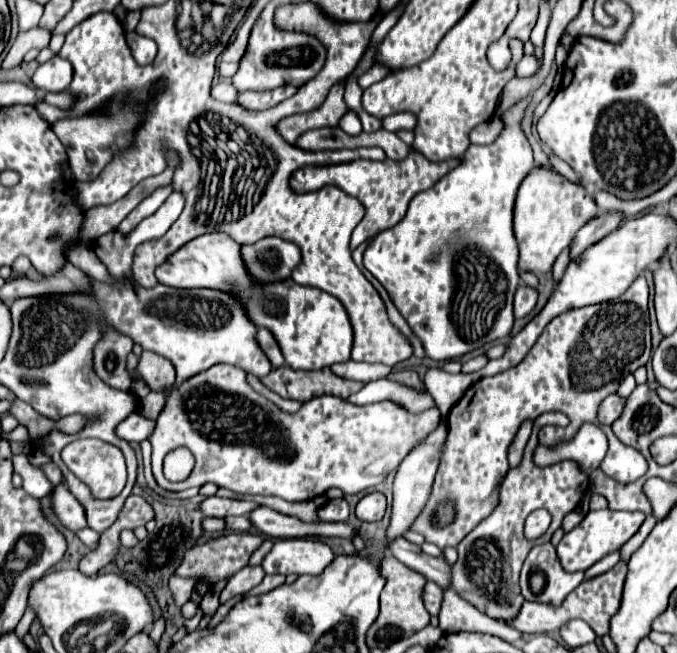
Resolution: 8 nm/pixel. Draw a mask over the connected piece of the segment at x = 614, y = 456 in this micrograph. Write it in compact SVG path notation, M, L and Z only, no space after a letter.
M605 430L605 434L609 438L609 450L607 450L607 456L599 468L609 478L613 478L621 484L629 484L631 480L645 476L647 460L635 448L621 444L611 430Z

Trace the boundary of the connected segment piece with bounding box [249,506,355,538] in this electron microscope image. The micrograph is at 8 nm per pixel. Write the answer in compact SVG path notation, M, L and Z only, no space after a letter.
M259 506L253 512L249 512L249 520L253 528L257 528L261 534L271 536L271 538L299 538L299 536L353 538L355 536L355 530L351 524L345 524L345 522L307 524L307 522L297 520L295 516L285 516L265 506Z

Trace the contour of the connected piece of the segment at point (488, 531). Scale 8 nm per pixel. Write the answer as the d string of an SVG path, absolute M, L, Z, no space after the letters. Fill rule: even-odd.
M547 412L541 414L535 422L533 422L533 434L525 446L525 454L523 460L517 468L511 468L507 472L507 476L503 478L501 484L501 502L499 506L473 530L469 532L461 544L457 546L459 552L459 560L453 566L453 590L467 602L471 602L477 610L485 612L487 616L495 618L495 620L511 620L521 604L523 604L523 596L517 588L517 576L521 570L521 564L525 560L525 556L529 554L529 550L537 544L545 544L551 540L553 532L561 526L563 518L577 510L581 498L585 496L585 492L589 490L589 474L583 472L575 460L563 460L557 462L553 466L547 468L537 468L535 464L531 464L531 452L537 446L537 434L543 426L547 424L555 424L555 426L567 426L569 420L565 414L561 412ZM545 508L549 510L553 522L549 526L549 530L539 538L539 540L527 540L523 536L523 524L525 518L533 512ZM477 540L485 540L489 544L475 544ZM509 568L511 568L511 576L509 576ZM503 580L509 580L509 596L505 602L493 602L493 596L499 592L499 588L505 584Z

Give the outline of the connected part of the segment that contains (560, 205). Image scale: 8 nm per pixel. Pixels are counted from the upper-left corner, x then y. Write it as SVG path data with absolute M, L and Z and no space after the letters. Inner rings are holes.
M533 168L519 186L513 210L513 230L519 242L519 270L533 274L551 272L557 256L569 248L577 230L597 214L597 204L583 186L567 182L553 170Z

